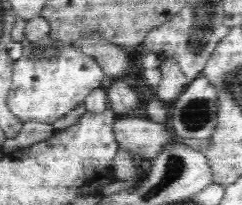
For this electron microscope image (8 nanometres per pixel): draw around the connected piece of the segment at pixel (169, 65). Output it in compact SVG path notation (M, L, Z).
M164 59L159 69L162 73L162 80L158 88L155 88L155 97L165 102L167 108L171 108L189 80L174 59Z

